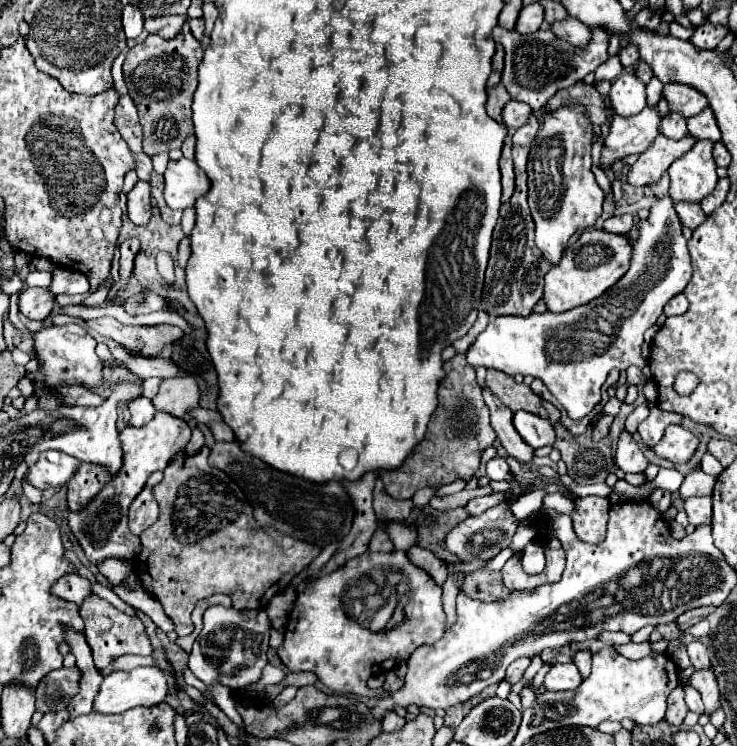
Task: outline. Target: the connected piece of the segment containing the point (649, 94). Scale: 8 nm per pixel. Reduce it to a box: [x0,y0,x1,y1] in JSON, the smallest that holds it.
[646,78,662,106]

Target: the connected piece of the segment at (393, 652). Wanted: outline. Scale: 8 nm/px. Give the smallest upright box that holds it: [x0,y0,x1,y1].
[276,554,446,698]

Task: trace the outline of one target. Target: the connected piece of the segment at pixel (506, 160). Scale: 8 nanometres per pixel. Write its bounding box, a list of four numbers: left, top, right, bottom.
[500,142,514,202]

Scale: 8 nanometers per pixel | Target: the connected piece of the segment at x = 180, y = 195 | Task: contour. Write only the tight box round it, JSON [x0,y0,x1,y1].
[164,160,210,208]

